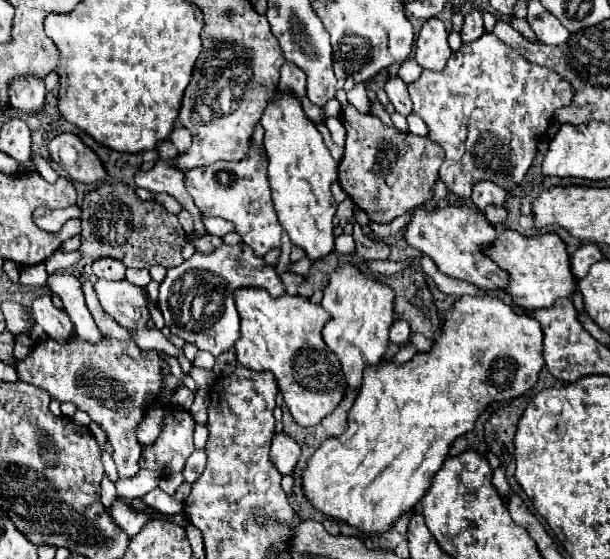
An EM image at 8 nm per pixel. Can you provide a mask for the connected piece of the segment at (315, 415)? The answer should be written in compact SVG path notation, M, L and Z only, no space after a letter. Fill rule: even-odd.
M240 287L234 295L240 313L240 339L234 345L238 361L250 371L270 371L274 375L298 425L318 425L340 405L348 387L338 357L322 339L322 327L330 315L310 299L288 293L270 297L262 287Z

